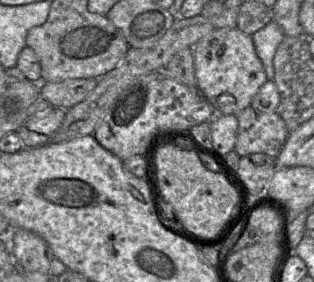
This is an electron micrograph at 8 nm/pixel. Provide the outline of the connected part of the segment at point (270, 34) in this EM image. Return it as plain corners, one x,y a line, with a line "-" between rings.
275,21
269,22
252,35
256,53
264,66
268,81
274,80
273,59
284,36
283,30

